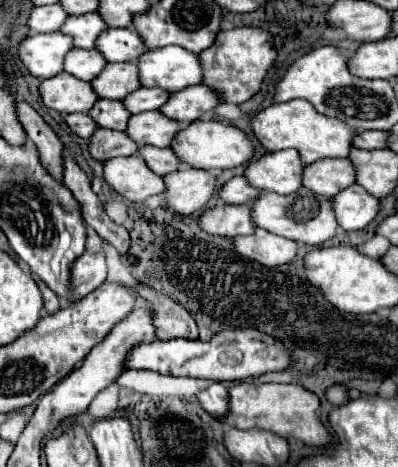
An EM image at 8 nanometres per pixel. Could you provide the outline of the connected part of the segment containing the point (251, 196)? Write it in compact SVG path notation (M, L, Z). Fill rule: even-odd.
M234 177L220 189L218 195L224 203L246 205L246 203L252 203L258 195L262 195L262 191L256 191L256 187L250 187L250 183L246 183L246 177Z

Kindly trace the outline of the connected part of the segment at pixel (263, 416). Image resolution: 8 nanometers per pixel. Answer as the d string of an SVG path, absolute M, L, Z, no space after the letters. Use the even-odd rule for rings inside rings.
M238 383L228 389L230 405L228 413L218 417L222 425L236 427L236 429L266 429L280 437L292 435L294 439L308 443L308 445L324 445L328 443L328 431L322 427L320 417L316 413L320 401L314 393L300 385L284 385L284 383Z

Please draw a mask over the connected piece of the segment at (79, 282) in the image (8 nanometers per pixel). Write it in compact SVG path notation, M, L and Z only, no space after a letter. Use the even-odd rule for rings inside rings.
M104 249L98 253L84 251L72 265L72 285L76 297L84 297L92 293L98 285L106 281L106 253Z

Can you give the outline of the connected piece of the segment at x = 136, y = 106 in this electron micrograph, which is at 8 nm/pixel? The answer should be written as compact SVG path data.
M140 87L134 93L130 93L122 103L130 113L142 113L142 111L154 111L160 109L168 101L170 93L162 89L152 87Z

